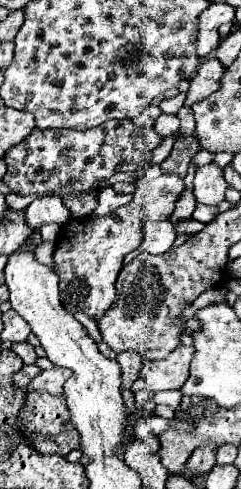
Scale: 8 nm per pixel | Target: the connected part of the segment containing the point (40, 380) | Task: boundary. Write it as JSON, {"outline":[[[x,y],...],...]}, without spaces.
{"outline":[[[62,368],[42,370],[38,376],[34,376],[30,386],[34,390],[42,390],[42,392],[48,392],[48,394],[62,394],[62,386],[66,382],[66,376],[70,376],[70,372],[62,370]]]}

